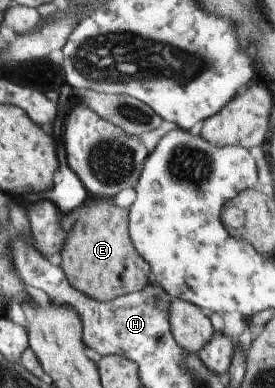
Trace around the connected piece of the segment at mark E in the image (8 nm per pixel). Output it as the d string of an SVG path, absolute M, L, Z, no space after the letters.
M89 197L85 214L66 230L65 246L58 257L69 284L93 300L110 301L140 291L149 284L152 270L131 242L129 209L115 205L111 198Z

